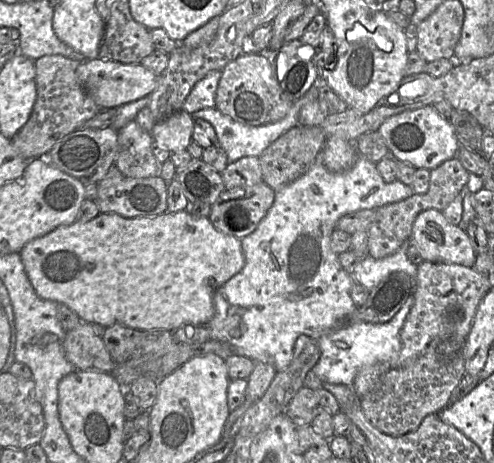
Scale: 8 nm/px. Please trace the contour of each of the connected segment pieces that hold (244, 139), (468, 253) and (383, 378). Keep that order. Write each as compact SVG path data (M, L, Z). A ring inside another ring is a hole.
M316 82L301 99L293 103L288 114L283 119L275 123L260 126L244 125L240 122L237 122L230 118L229 116L224 115L216 107L205 108L192 113L191 115L193 116L194 119L200 118L212 124L212 126L215 128L218 137L218 145L225 150L228 157L228 162L230 164L243 157L250 156L259 157L262 154L262 152L277 138L279 138L281 135L286 133L291 128L299 125L298 119L301 107L307 101L315 99L319 99L319 90L316 85Z
M442 211L421 212L413 223L410 240L425 262L474 267L477 254L466 230L449 223Z
M461 338L434 339L418 357L386 370L360 398L365 417L379 431L392 437L415 431L426 416L439 413L450 404L454 389L466 374L464 348L465 340Z

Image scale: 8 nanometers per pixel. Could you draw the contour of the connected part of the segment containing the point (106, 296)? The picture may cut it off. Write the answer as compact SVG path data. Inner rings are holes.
M185 210L133 218L100 213L92 220L77 220L28 242L19 255L37 295L67 305L83 322L167 331L186 325L206 326L215 314L215 292L246 262L240 239L216 230L208 217L195 217Z

